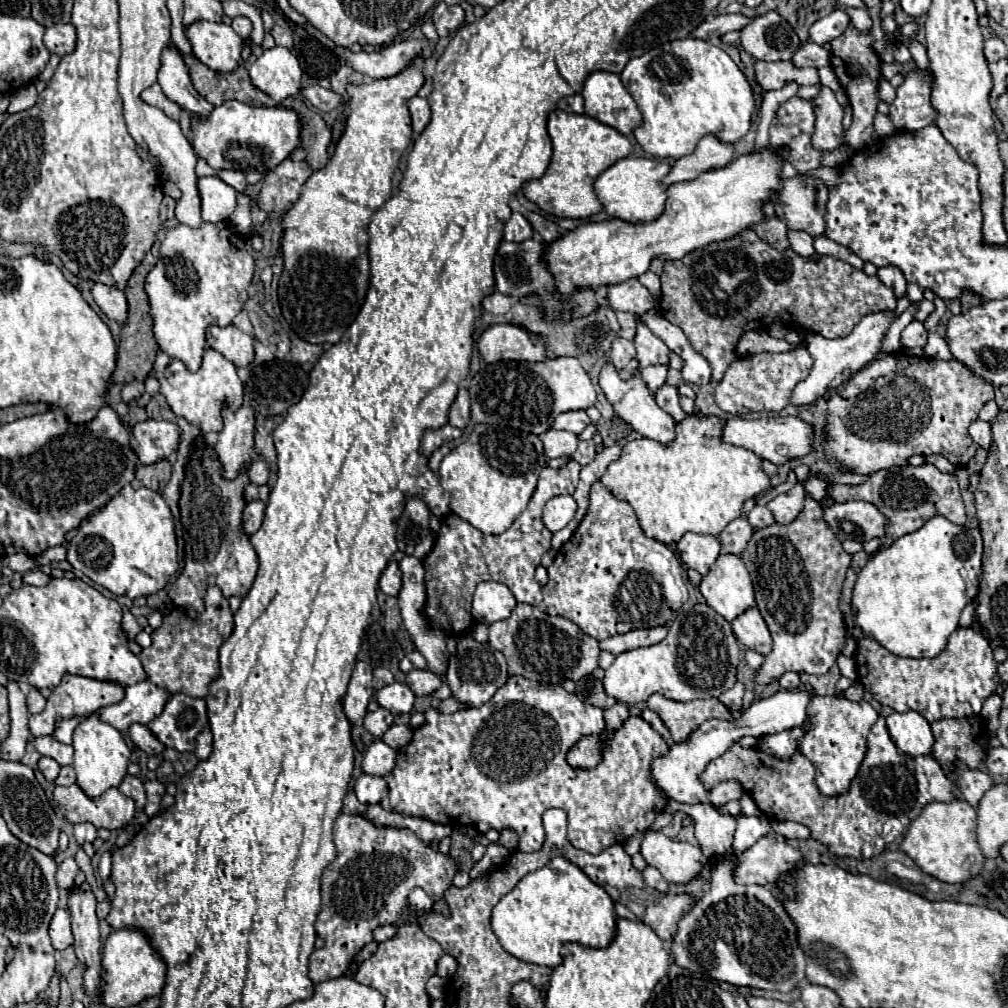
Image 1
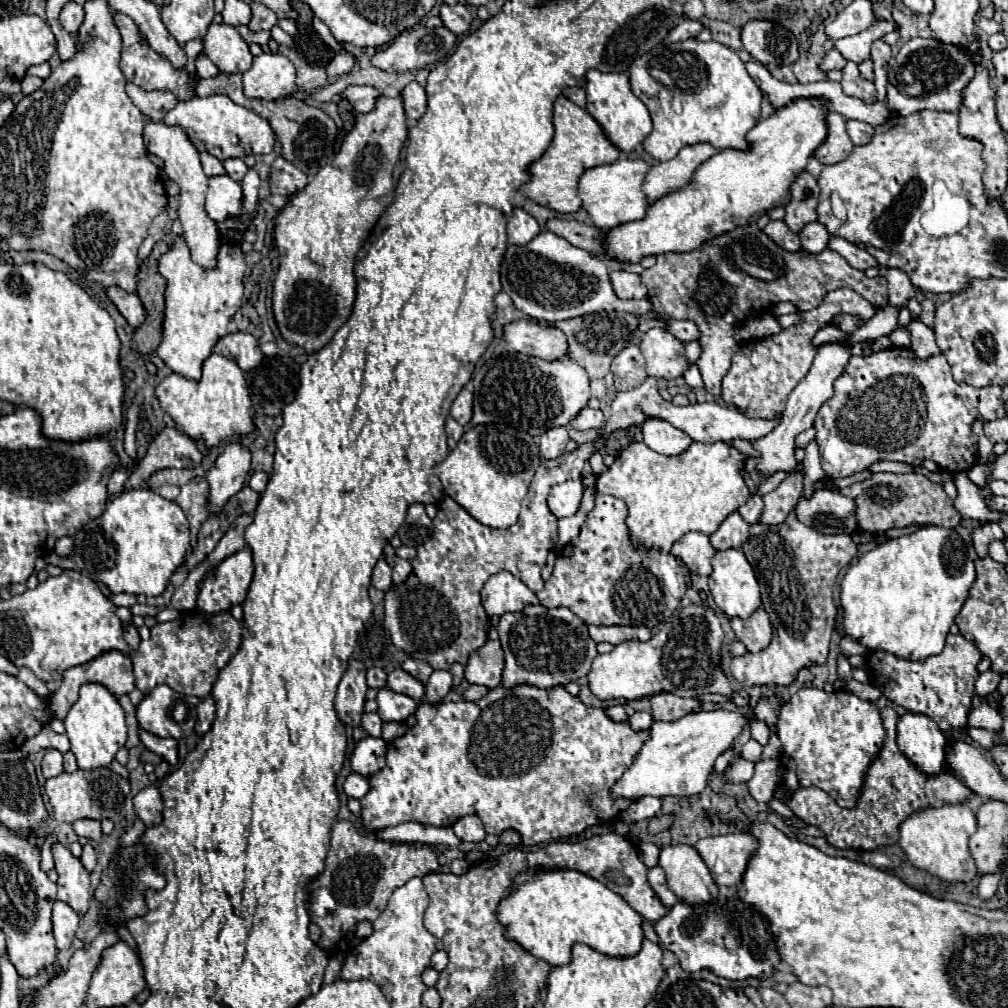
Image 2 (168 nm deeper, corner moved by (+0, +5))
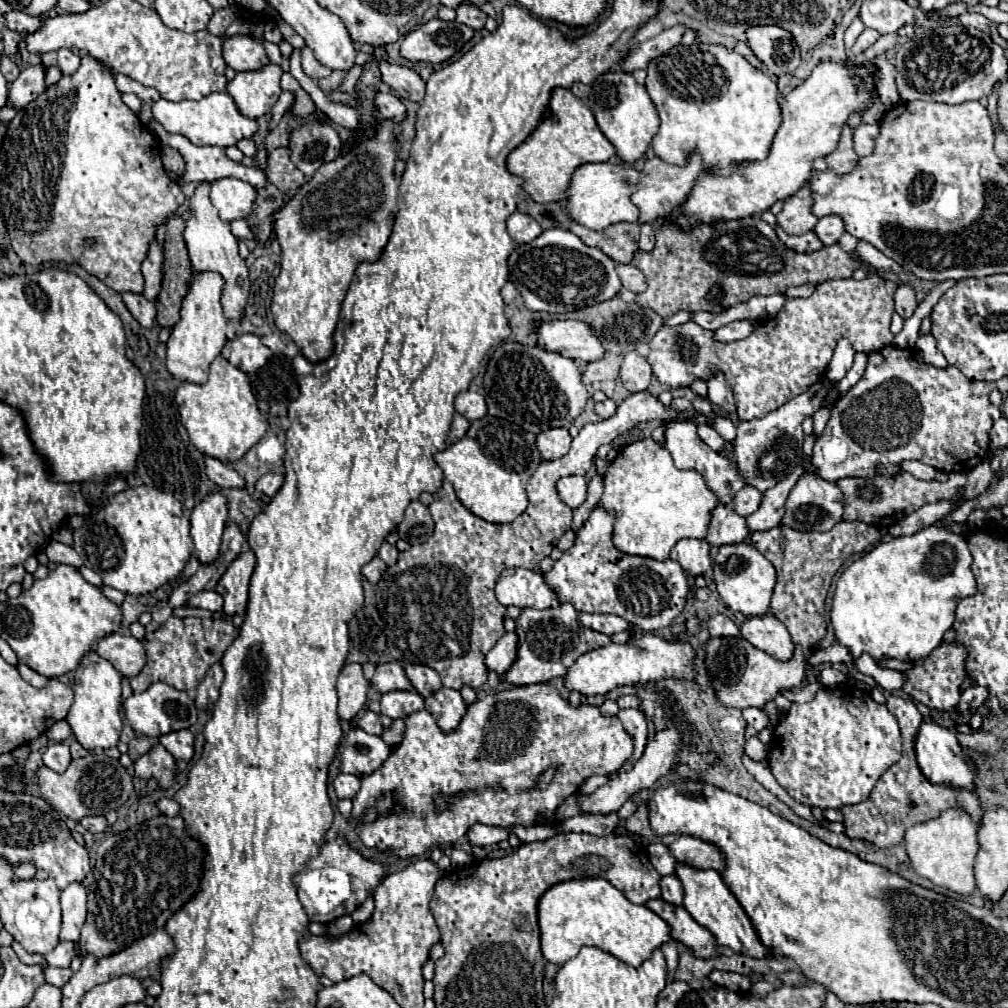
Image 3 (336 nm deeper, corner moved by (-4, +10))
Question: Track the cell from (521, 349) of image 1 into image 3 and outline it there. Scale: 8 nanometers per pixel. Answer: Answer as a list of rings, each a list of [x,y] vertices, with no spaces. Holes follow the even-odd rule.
[[[577,320],[541,322],[537,326],[537,344],[543,350],[581,362],[593,362],[603,354],[601,342],[593,330]]]

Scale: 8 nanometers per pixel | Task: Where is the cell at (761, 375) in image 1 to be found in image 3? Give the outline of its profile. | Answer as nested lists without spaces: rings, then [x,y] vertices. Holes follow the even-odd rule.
[[[869,274],[865,280],[827,280],[821,286],[815,288],[815,292],[809,298],[787,298],[781,314],[777,318],[771,318],[763,324],[759,324],[749,338],[735,340],[735,342],[717,342],[713,340],[713,332],[701,330],[701,326],[693,326],[693,322],[681,324],[681,326],[663,326],[649,342],[649,364],[653,368],[653,374],[659,378],[659,382],[669,384],[673,388],[677,386],[689,386],[695,378],[707,380],[713,372],[723,372],[727,376],[727,382],[731,384],[735,406],[739,412],[739,420],[755,420],[763,418],[769,412],[777,410],[781,404],[785,404],[793,394],[801,394],[801,390],[807,390],[817,378],[825,374],[827,364],[831,362],[831,354],[835,350],[835,344],[839,338],[849,338],[855,352],[869,352],[869,350],[881,350],[893,342],[893,334],[889,332],[891,314],[893,314],[893,292],[895,282],[883,280],[877,274]]]

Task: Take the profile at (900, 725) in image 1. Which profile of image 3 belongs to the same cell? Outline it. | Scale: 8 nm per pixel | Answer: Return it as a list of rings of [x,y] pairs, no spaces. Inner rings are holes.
[[[923,720],[917,730],[917,736],[915,736],[915,754],[917,754],[919,768],[927,776],[927,780],[931,780],[935,784],[949,784],[953,788],[959,788],[959,796],[957,796],[959,806],[965,812],[969,812],[975,822],[979,822],[983,812],[979,808],[977,794],[973,792],[975,774],[973,774],[973,768],[969,766],[969,758],[965,756],[965,752],[961,750],[961,746],[957,742],[957,736],[949,728],[941,726],[933,720]]]

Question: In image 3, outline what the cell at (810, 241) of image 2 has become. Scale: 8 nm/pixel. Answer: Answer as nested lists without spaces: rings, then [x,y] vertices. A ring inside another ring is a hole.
[[[825,216],[825,218],[819,218],[819,222],[817,222],[817,226],[815,226],[815,234],[817,234],[817,238],[819,238],[825,246],[837,244],[843,232],[845,232],[843,220],[837,218],[837,216]]]

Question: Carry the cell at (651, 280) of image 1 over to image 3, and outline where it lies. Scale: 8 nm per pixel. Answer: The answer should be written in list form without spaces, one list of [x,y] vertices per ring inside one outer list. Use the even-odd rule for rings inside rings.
[[[571,222],[569,230],[573,234],[577,234],[587,246],[595,246],[595,248],[603,250],[605,254],[609,254],[611,260],[615,260],[619,264],[629,264],[633,260],[635,252],[639,250],[637,248],[639,224],[619,222],[619,224],[611,224],[603,232],[595,232],[577,222]]]

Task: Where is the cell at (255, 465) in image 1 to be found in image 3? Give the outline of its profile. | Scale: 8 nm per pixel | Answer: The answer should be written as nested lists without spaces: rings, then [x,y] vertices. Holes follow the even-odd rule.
[[[265,474],[265,476],[261,476],[259,480],[257,480],[257,484],[255,484],[255,488],[259,490],[259,492],[263,492],[265,496],[273,496],[279,488],[281,488],[281,484],[283,484],[283,474]]]

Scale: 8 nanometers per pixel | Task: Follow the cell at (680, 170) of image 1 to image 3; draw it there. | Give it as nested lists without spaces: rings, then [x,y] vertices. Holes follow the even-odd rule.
[[[693,152],[689,158],[687,158],[687,164],[685,166],[675,166],[675,164],[667,164],[663,162],[661,158],[651,158],[645,162],[643,166],[643,176],[641,176],[641,182],[637,186],[637,192],[633,194],[633,204],[641,210],[639,214],[639,222],[649,222],[653,224],[657,218],[663,218],[667,216],[669,212],[673,212],[685,198],[687,194],[691,192],[695,180],[699,178],[699,174],[703,172],[703,160],[697,152]]]

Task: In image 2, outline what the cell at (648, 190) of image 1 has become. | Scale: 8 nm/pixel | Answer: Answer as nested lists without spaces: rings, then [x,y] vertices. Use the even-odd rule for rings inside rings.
[[[617,159],[611,165],[593,167],[581,175],[579,179],[579,199],[583,203],[581,207],[587,211],[595,227],[613,229],[617,225],[645,217],[645,211],[649,205],[647,205],[645,193],[641,191],[641,185],[643,185],[647,171],[649,171],[649,165],[641,159],[637,161]]]

